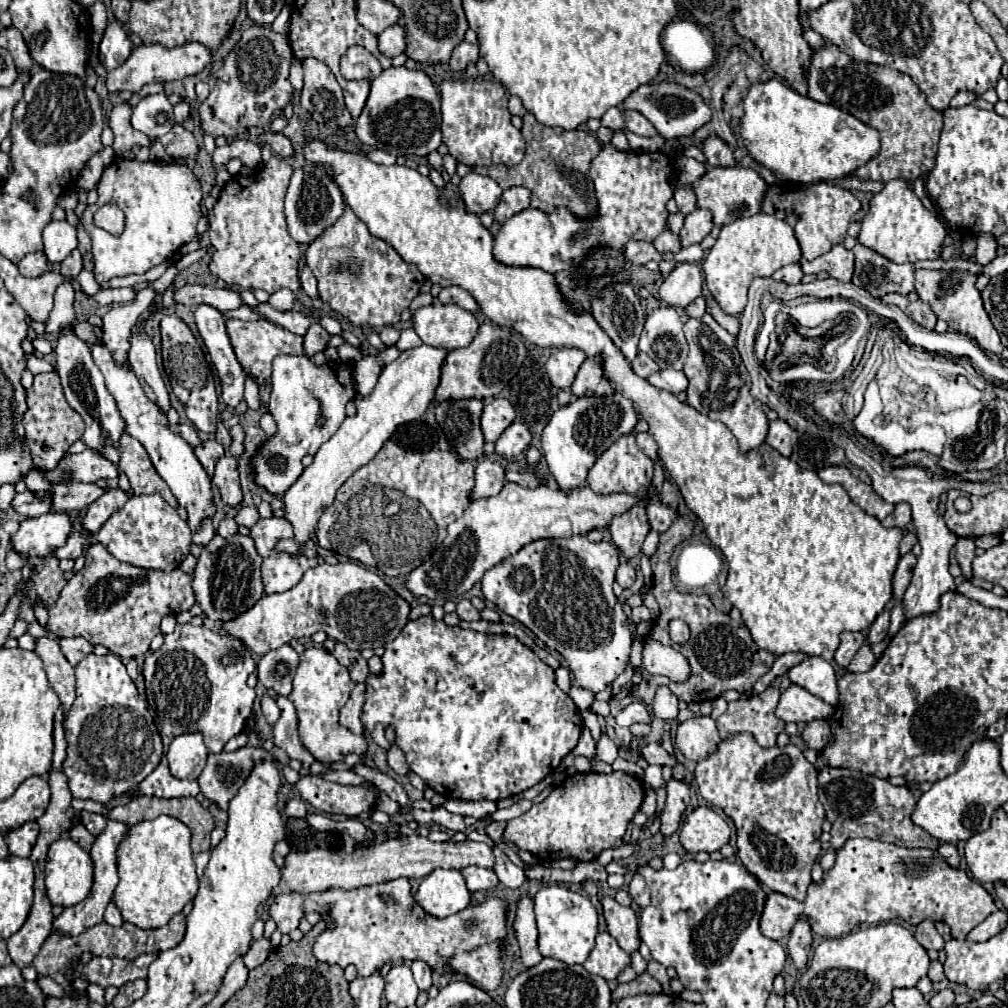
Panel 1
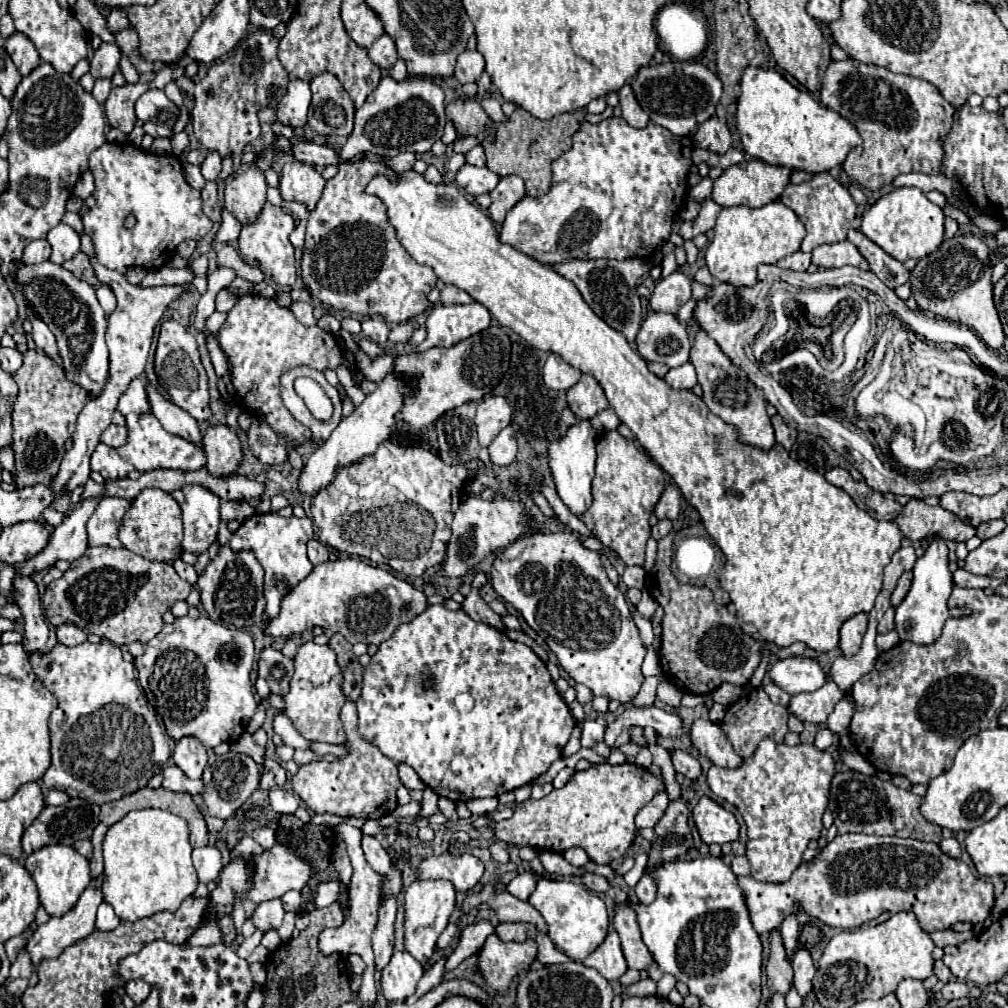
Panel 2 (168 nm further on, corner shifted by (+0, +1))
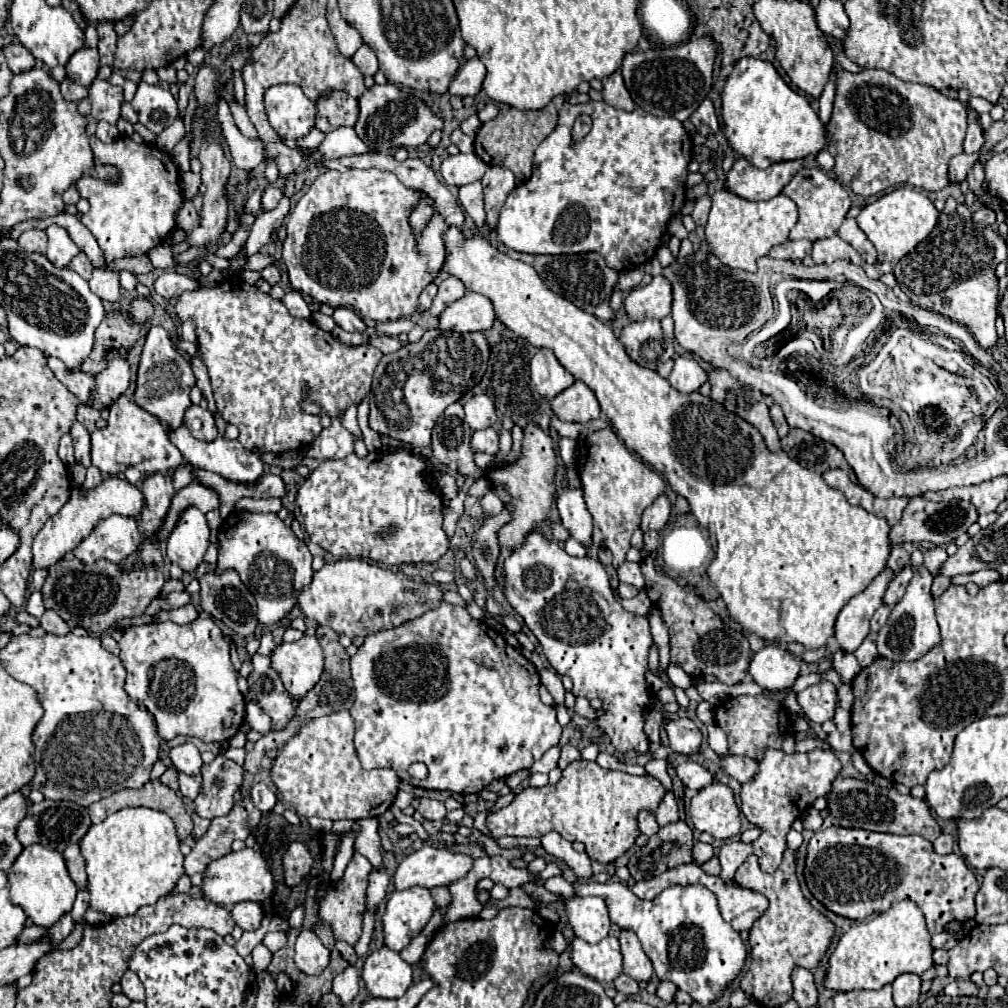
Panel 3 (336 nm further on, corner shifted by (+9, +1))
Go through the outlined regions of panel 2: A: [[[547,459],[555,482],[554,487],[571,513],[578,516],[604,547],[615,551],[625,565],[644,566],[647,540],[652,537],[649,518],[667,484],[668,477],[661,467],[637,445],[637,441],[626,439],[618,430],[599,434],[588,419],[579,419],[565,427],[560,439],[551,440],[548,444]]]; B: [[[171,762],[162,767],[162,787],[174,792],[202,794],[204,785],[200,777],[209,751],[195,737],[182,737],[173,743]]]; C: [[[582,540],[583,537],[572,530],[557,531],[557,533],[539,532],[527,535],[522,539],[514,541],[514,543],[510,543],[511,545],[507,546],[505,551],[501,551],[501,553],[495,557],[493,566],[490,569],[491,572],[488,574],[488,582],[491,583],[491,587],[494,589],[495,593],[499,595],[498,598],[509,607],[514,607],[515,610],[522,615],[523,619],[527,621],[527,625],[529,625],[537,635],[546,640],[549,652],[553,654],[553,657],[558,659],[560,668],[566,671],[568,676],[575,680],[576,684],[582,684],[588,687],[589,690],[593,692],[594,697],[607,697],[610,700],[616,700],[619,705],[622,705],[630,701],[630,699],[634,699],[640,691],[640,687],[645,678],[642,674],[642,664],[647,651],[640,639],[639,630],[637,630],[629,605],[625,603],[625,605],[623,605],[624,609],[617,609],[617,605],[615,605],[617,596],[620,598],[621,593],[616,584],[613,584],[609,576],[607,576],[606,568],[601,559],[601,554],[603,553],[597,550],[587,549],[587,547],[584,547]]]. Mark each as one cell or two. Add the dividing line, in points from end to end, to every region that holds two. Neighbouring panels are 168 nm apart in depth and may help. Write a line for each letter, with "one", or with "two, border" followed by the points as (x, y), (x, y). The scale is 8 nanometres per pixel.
A: two, border (599, 434), (595, 445), (595, 464), (590, 486), (590, 505), (578, 516)
B: two, border (170, 762), (188, 778), (199, 780)
C: one

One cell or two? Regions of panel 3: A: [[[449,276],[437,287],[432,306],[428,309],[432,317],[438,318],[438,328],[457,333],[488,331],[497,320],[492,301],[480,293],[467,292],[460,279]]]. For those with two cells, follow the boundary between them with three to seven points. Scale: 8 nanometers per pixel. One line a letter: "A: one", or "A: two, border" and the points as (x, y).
A: two, border (467, 292), (454, 300), (438, 318)

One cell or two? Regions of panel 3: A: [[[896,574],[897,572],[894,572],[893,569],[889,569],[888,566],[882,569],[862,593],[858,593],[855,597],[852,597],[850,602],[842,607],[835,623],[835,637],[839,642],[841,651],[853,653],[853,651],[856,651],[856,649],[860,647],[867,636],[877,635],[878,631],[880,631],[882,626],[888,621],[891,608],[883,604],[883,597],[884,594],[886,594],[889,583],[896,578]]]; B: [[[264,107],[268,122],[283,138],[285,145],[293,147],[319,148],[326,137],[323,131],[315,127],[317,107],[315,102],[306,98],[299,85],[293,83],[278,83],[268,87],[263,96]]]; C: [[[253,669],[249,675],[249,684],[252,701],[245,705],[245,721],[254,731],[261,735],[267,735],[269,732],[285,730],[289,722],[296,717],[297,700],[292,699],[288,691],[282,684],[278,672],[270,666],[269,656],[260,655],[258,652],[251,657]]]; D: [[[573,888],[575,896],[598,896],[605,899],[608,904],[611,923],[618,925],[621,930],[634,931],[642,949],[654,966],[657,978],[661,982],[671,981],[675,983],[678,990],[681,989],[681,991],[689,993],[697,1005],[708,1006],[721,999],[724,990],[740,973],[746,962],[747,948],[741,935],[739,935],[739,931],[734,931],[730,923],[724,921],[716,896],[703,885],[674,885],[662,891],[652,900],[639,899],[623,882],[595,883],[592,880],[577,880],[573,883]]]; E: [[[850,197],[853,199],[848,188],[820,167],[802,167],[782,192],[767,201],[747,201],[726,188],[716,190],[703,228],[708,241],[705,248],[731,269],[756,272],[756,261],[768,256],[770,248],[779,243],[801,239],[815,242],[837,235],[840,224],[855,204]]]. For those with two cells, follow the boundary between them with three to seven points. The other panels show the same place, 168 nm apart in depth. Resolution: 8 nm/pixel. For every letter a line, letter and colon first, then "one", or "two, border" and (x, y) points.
A: two, border (883, 604), (869, 618), (871, 634)
B: two, border (314, 125), (304, 137), (296, 140), (283, 138)
C: two, border (254, 699), (269, 717), (271, 731)
D: one
E: two, border (780, 192), (783, 192), (796, 205), (797, 219), (789, 229), (789, 239)

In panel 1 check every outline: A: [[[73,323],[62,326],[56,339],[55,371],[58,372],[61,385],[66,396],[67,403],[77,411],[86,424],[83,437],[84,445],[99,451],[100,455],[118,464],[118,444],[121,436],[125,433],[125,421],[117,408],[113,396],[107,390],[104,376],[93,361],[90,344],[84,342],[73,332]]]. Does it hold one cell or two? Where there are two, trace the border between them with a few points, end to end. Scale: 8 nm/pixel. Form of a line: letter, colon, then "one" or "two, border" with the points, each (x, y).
A: one

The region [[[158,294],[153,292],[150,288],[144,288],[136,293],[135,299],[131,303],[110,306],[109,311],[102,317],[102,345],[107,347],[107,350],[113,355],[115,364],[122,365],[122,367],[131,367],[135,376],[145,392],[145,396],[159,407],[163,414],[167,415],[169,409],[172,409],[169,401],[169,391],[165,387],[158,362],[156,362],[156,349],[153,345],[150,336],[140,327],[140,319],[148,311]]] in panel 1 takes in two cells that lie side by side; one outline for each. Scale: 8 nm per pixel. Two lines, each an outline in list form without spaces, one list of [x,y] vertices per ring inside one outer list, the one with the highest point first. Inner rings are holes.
[[[150,288],[136,293],[131,303],[110,306],[102,317],[102,345],[113,355],[115,364],[130,367],[128,349],[131,347],[132,328],[140,323],[158,294]]]
[[[135,325],[132,328],[131,347],[128,349],[128,360],[130,367],[145,392],[145,396],[159,407],[163,414],[167,415],[172,409],[169,401],[169,391],[165,387],[158,362],[156,362],[156,349],[147,332]]]

